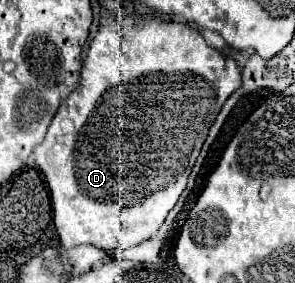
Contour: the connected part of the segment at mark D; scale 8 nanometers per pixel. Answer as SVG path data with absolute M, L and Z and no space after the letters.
M123 20L115 26L101 26L97 36L91 40L89 44L89 52L83 60L83 68L81 68L81 82L79 86L63 100L65 108L59 108L53 122L49 124L47 136L43 140L43 144L39 144L33 154L35 154L35 168L39 170L39 174L43 176L49 194L51 194L51 206L53 206L53 222L61 240L61 246L65 248L75 248L81 244L91 244L103 250L127 250L147 238L151 238L153 234L157 234L157 230L161 228L161 224L165 222L167 214L171 212L171 208L177 204L181 192L185 190L187 184L187 176L191 174L193 162L199 156L199 150L209 134L211 124L215 122L221 106L225 104L225 100L237 90L241 88L241 72L237 68L237 62L231 56L225 56L223 52L211 48L203 36L199 34L199 30L177 24L177 22L147 22L143 26L137 26L135 20Z

